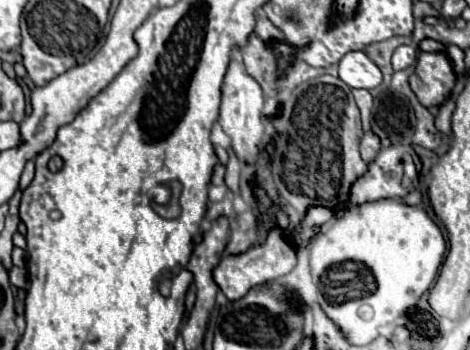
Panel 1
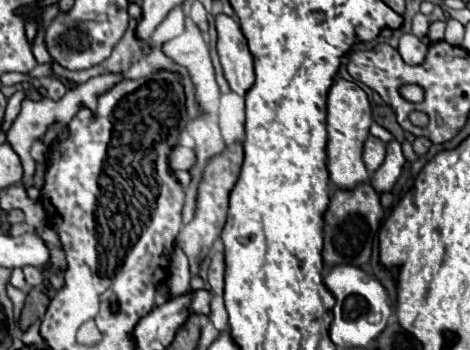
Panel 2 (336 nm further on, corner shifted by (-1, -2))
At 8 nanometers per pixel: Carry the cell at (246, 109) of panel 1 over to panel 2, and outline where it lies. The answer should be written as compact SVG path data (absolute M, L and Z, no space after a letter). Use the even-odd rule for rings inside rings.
M226 14L216 16L216 32L218 32L218 56L224 68L224 76L230 88L244 96L254 82L254 62L248 50L246 38L240 30L240 24Z

